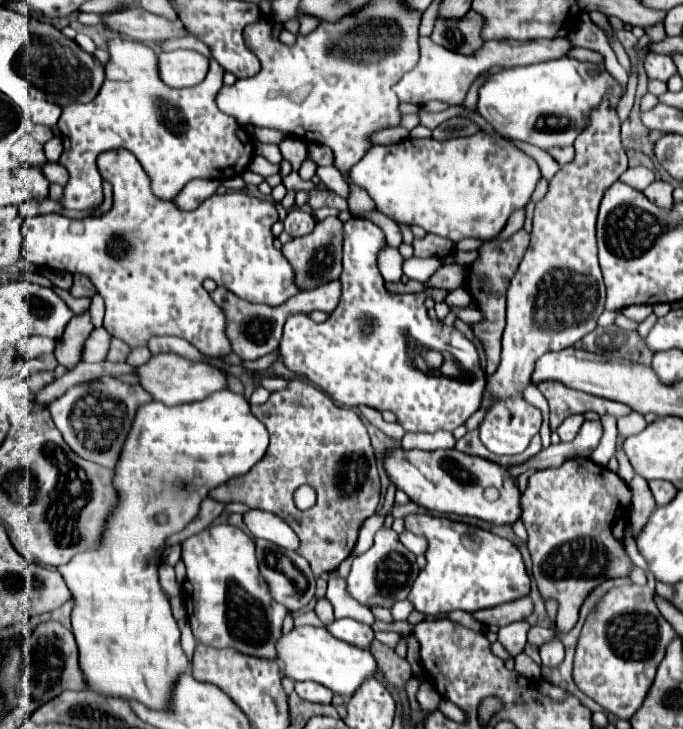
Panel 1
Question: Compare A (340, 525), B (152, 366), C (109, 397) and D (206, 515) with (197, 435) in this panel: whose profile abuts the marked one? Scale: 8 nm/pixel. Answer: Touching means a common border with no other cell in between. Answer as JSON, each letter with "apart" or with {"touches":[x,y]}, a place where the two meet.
{"A":{"touches":[256,462]},"B":{"touches":[188,402]},"C":{"touches":[129,431]},"D":{"touches":[188,524]}}

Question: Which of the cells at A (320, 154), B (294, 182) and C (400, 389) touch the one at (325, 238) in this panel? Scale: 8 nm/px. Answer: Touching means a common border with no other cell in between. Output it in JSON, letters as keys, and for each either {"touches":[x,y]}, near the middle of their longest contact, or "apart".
{"A":"apart","B":"apart","C":{"touches":[342,251]}}

